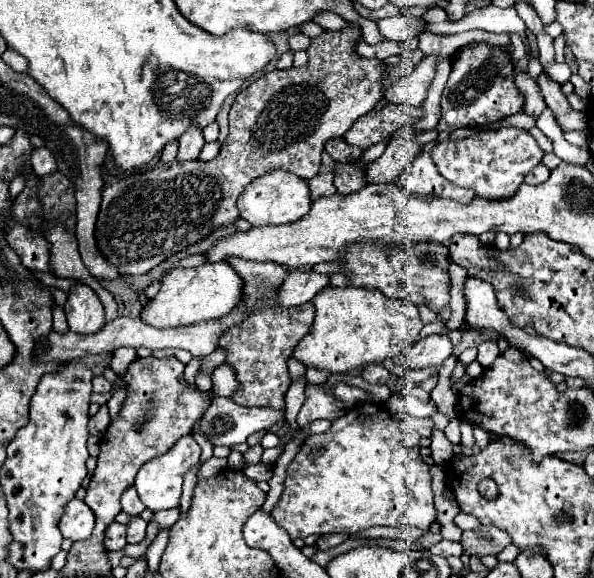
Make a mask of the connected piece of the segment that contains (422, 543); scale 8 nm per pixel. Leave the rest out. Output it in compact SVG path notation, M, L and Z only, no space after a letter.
M424 533L422 537L414 539L412 543L418 547L418 549L430 549L432 545L436 545L438 541L442 541L442 535L434 535L434 533Z

